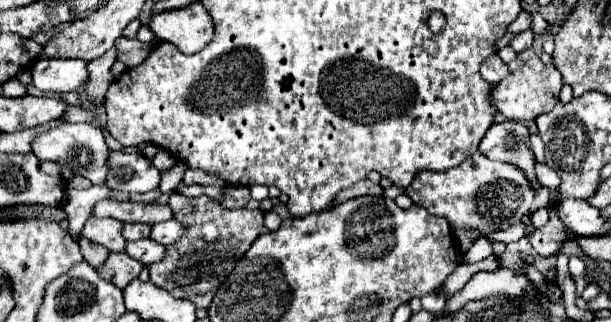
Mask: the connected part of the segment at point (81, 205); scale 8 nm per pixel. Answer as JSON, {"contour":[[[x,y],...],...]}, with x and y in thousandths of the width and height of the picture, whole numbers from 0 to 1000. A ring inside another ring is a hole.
{"contour":[[[167,575],[167,581],[147,581],[141,593],[108,587],[101,643],[111,661],[111,724],[115,730],[131,724],[131,711],[141,693],[141,680],[147,674],[151,643],[157,637],[157,624],[177,612],[177,599],[180,599],[180,587],[173,575]]]}

